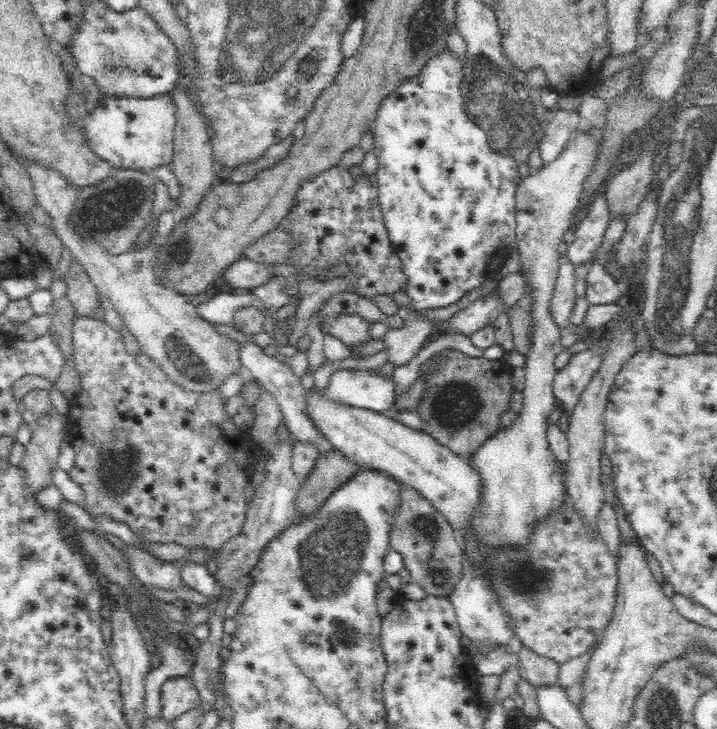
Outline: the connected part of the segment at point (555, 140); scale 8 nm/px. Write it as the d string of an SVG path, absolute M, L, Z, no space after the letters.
M554 110L550 124L544 127L538 146L543 166L551 164L558 158L578 122L580 120L577 112Z

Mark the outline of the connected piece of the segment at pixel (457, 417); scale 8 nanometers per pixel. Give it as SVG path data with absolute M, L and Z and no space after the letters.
M456 350L448 360L442 360L432 388L417 409L428 419L432 437L460 457L465 458L474 452L496 432L500 414L508 410L508 402L514 398L517 386L511 376L513 368L503 358L472 357Z

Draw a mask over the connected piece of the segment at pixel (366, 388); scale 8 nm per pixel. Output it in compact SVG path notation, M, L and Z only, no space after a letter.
M380 368L339 369L328 383L330 393L346 403L371 408L380 413L393 407L398 382Z

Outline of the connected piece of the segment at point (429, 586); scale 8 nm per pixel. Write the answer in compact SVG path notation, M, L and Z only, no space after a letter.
M410 486L402 488L400 510L394 520L392 548L403 556L411 580L425 589L426 594L448 597L453 592L460 580L467 550L463 532L458 523L448 519L414 488Z

